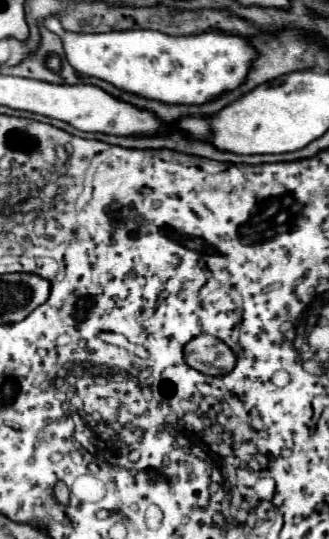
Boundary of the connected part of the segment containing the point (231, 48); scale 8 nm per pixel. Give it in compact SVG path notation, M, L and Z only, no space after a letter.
M46 18L44 26L62 38L68 62L82 74L96 76L114 84L120 90L160 100L166 104L204 104L218 94L236 88L248 74L250 62L256 52L240 36L226 36L222 32L206 32L198 36L168 36L154 30L128 30L128 32L108 32L108 34L76 34L66 32L56 18Z

